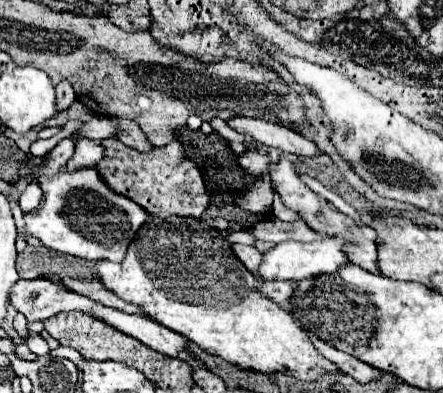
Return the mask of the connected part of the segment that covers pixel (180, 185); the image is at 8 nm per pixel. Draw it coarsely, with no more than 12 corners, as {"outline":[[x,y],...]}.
{"outline":[[100,141],[104,183],[158,217],[208,207],[180,141],[140,152]]}

